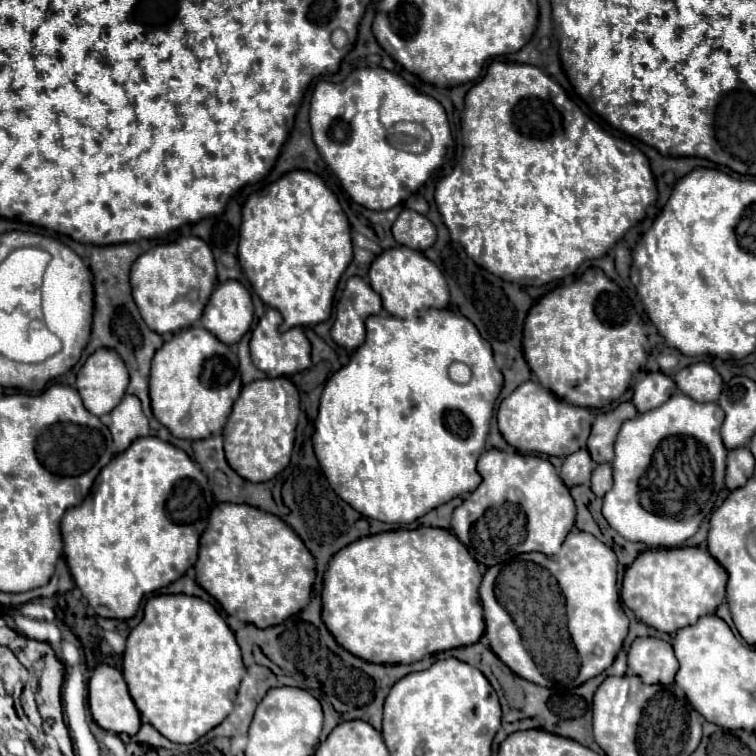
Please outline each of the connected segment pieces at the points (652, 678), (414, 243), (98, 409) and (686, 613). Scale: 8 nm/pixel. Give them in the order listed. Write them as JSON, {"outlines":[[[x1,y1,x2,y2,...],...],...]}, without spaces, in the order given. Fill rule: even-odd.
{"outlines":[[[639,637,631,643,627,653,629,671,639,675,643,683,673,683,673,677,679,669,679,663,673,655,671,643,655,637]],[[403,209,399,213,391,231,399,245,411,247,415,251,429,249,437,239,435,225,425,215,411,209]],[[97,349,79,369,75,387,85,409,101,417,121,401,127,381,129,373,123,359,117,353,111,353,111,349]],[[677,547,677,549,649,549,643,551,625,571,623,585,621,585,621,599,625,605,649,627,655,627,663,633,675,633,685,625,693,625,699,617,715,613,715,609,725,599,725,585,727,585,727,571,719,561,715,561,707,551,701,547]]]}

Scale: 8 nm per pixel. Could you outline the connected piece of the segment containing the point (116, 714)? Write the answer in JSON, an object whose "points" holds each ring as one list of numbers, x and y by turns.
{"points":[[97,665,91,679,89,679,89,709,91,709,91,717,95,719,95,723,107,731,113,733,127,733,127,735,135,735,141,727,141,719,135,703,131,701,127,683,121,675,119,669,109,667,109,665]]}

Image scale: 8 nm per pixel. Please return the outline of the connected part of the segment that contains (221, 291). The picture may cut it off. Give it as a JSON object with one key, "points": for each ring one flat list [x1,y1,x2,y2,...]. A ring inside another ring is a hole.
{"points":[[225,281,215,287,203,309,201,323,219,341,237,343,253,323,253,303,249,291,239,281]]}

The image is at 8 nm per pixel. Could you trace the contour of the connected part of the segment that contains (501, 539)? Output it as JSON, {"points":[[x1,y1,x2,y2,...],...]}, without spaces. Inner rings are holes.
{"points":[[489,449,479,457,477,471,483,481,453,511,451,531,461,543,471,545,479,563,483,563,485,555,499,557,499,553,519,555,539,551,545,555,557,555,565,535,575,523,575,503,555,467,537,455],[475,501,483,509,477,509],[479,517,481,521,477,521]]}

